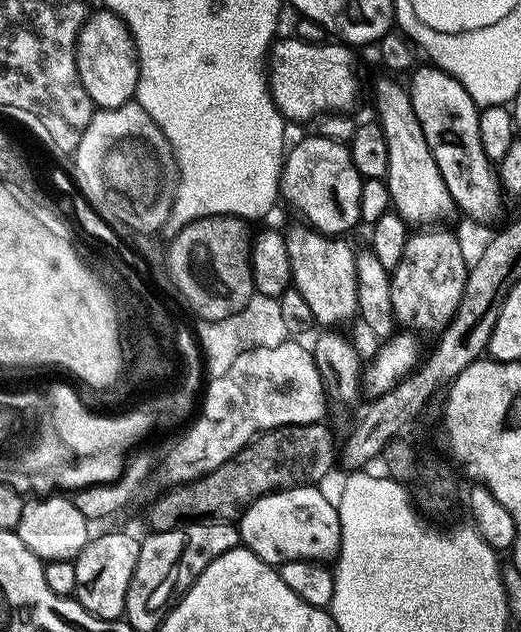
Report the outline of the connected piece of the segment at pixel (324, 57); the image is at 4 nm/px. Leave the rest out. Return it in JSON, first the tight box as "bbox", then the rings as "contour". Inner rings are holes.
{"bbox":[267,37,357,121],"contour":[[[296,37],[283,39],[274,42],[267,60],[267,70],[269,91],[286,120],[313,121],[322,113],[348,112],[348,107],[357,99],[357,67],[349,52],[352,50],[341,41],[304,43]]]}

